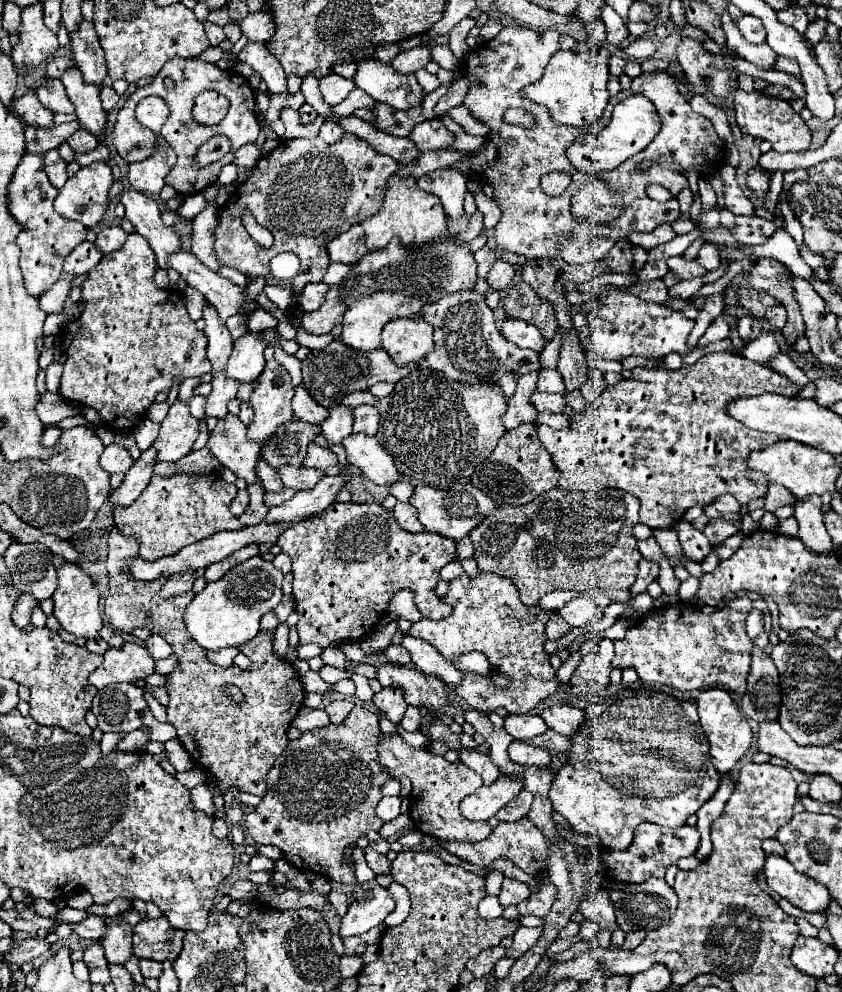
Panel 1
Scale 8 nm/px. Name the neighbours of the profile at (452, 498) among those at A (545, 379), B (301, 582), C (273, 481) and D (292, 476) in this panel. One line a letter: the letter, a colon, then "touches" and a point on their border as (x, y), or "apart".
A: apart
B: touches (440, 534)
C: apart
D: apart

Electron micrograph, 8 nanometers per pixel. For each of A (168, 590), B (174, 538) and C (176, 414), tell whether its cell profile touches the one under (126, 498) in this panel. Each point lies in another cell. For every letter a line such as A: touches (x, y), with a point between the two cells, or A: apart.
A: apart
B: touches (136, 498)
C: touches (156, 452)

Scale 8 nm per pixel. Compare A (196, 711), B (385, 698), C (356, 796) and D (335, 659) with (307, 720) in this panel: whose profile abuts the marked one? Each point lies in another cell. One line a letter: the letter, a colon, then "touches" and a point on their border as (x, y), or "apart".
A: touches (294, 718)
B: apart
C: touches (315, 728)
D: apart

